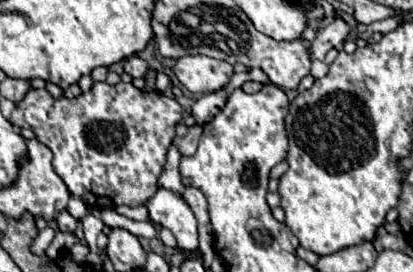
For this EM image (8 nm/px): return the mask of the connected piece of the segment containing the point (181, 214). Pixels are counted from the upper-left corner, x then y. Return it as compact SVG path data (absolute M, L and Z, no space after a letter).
M159 188L155 196L147 202L147 210L155 224L161 224L173 232L179 248L185 250L199 248L197 220L181 196L173 194L171 190Z

